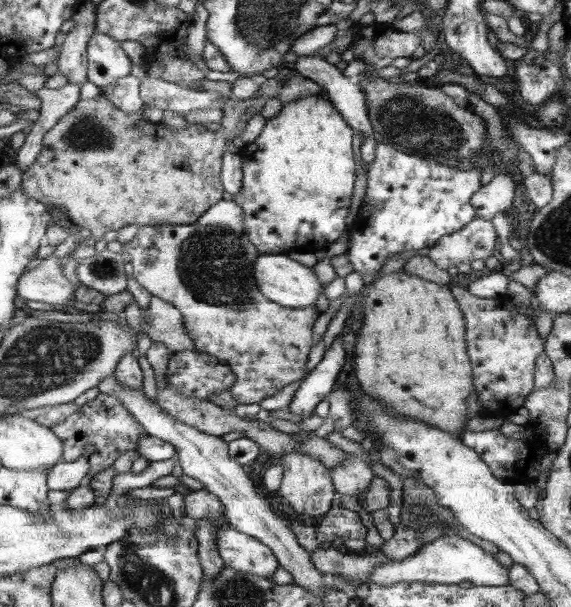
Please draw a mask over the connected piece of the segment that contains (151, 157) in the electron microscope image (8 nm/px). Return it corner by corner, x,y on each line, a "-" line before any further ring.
281,75
260,80
258,92
249,100
229,97
224,103
221,127
213,133
204,124
189,123
181,132
172,130
161,121
144,118
144,110
121,111
105,95
79,100
47,133
42,148
29,169
23,172
21,189
25,195
47,205
65,206
68,217
80,227
91,230
96,240
104,239
107,231
118,231
125,225
156,226
157,224
194,224
213,205
223,199
224,187
220,180
222,157
227,139
238,137
247,121
262,108
262,103
277,98
284,84

